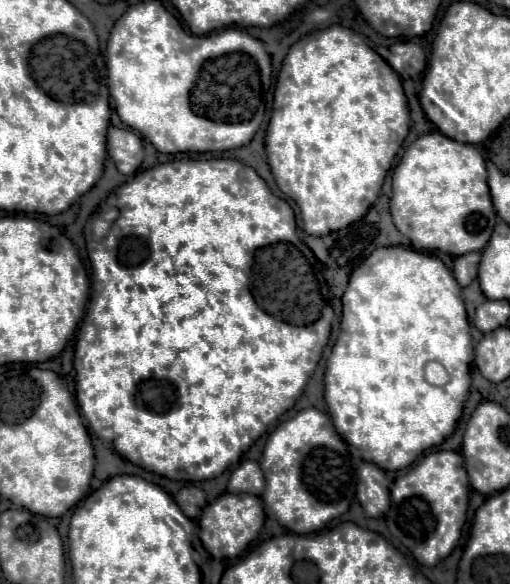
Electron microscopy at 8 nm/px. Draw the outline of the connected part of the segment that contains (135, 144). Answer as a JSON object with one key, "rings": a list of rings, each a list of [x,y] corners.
{"rings":[[[110,126],[108,130],[108,156],[114,160],[116,168],[130,176],[136,172],[136,168],[144,160],[144,148],[142,140],[132,130],[122,130],[116,126]]]}

